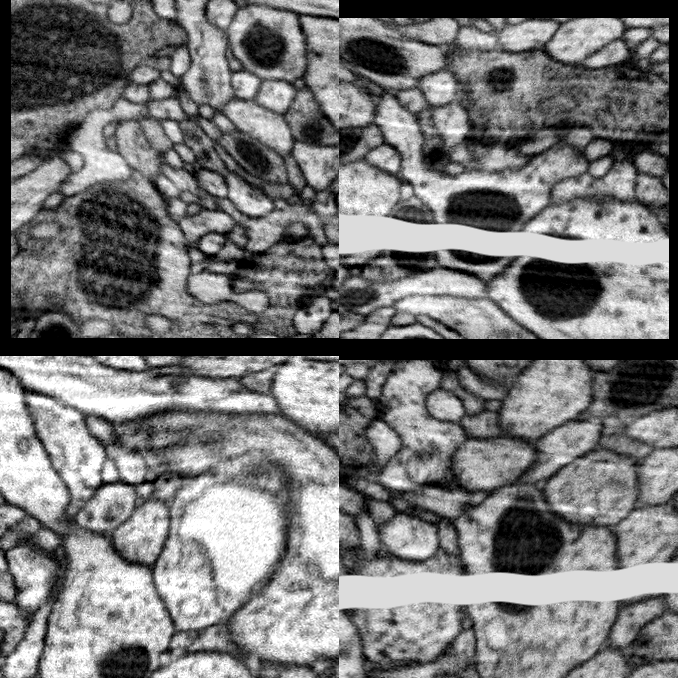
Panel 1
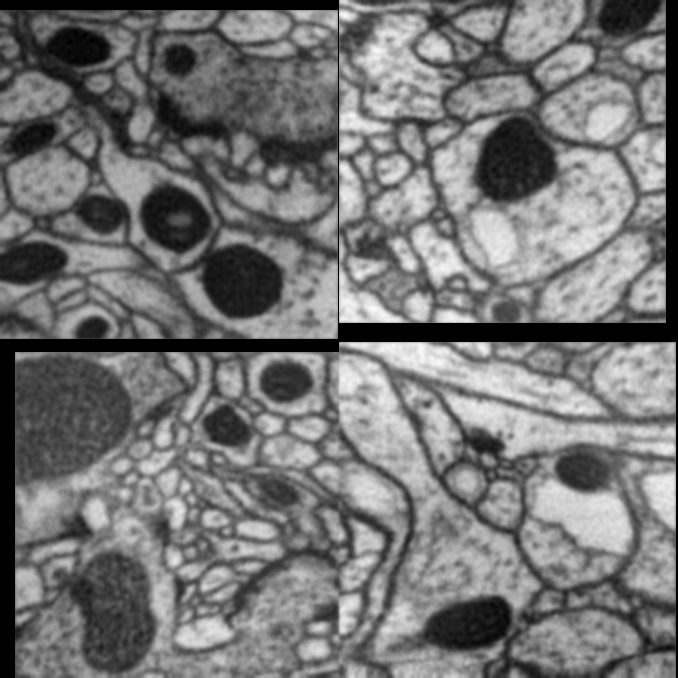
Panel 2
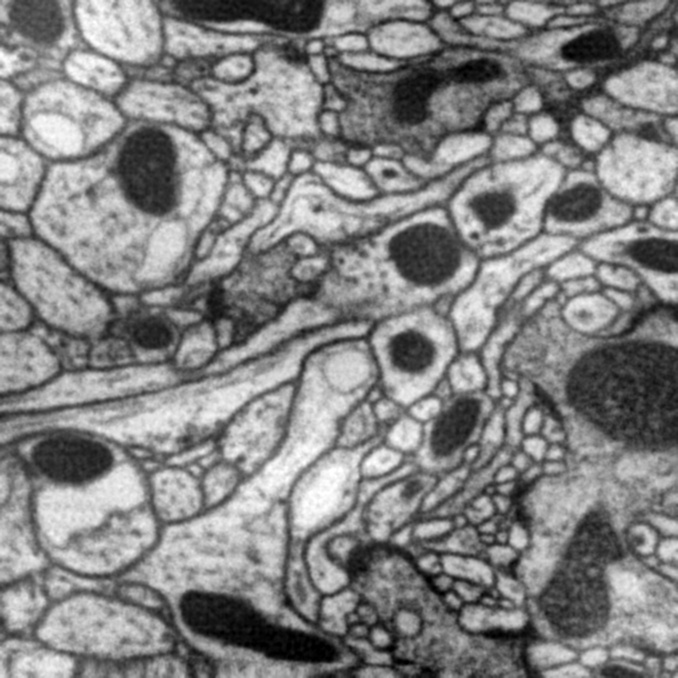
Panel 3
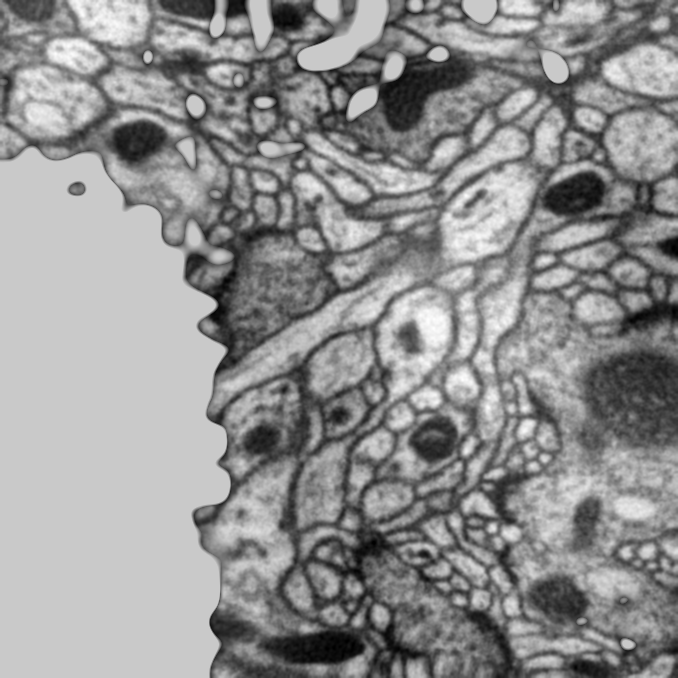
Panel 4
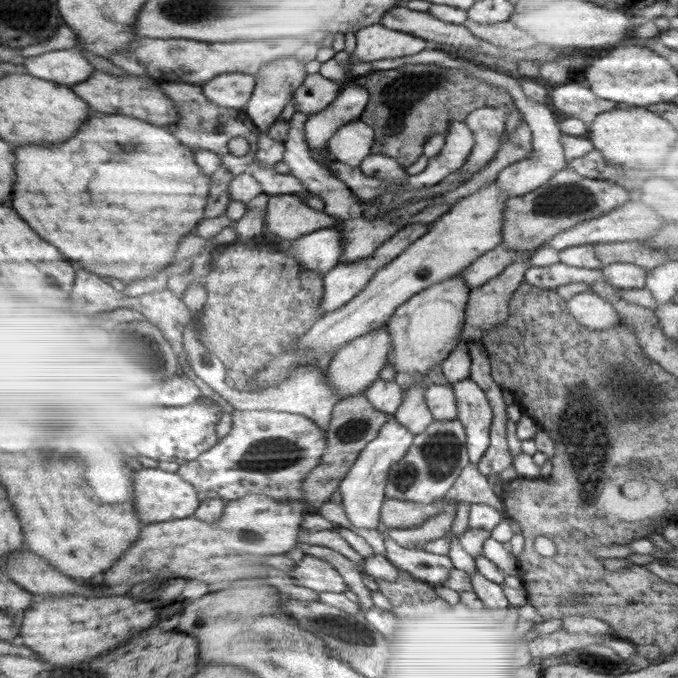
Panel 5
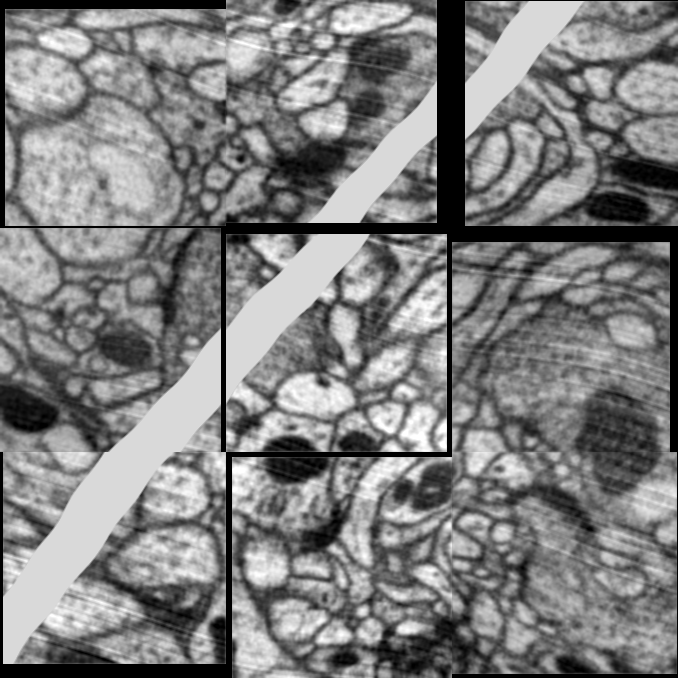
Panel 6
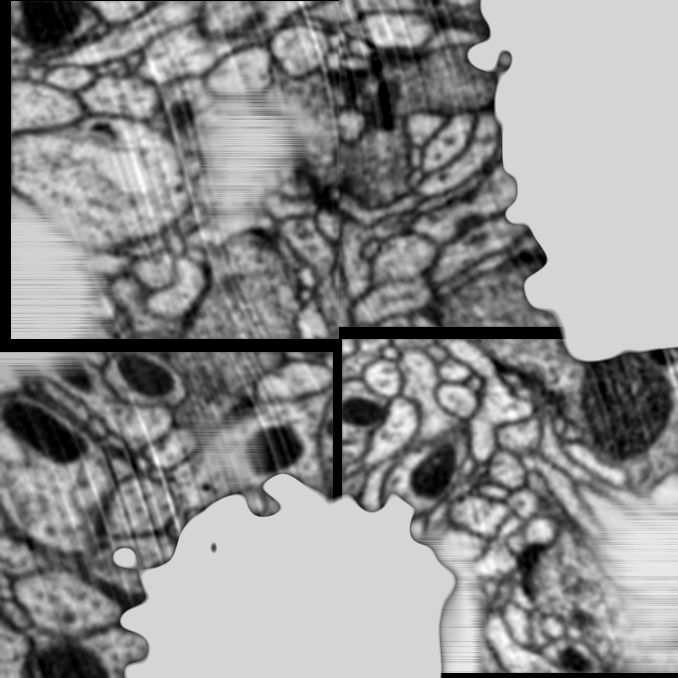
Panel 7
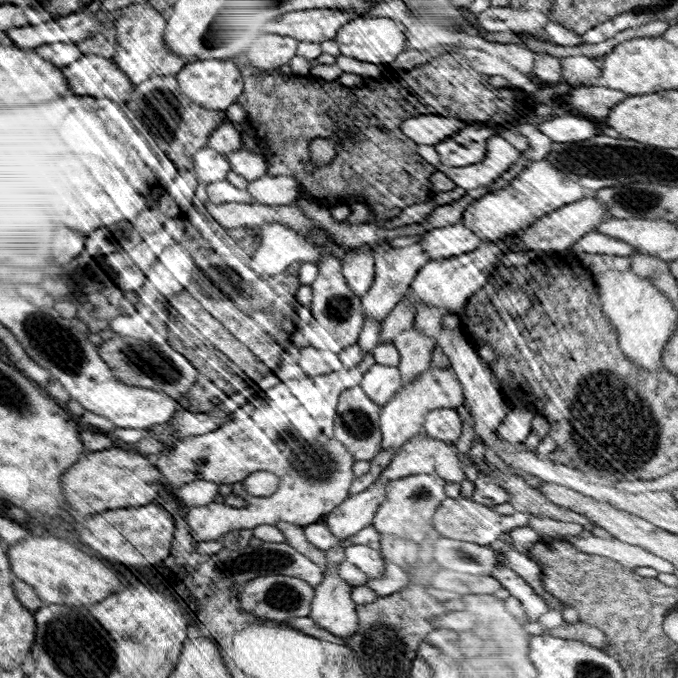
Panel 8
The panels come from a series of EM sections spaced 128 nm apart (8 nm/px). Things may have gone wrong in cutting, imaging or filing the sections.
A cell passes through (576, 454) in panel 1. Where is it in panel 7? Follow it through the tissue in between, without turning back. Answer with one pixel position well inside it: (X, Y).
(72, 79)

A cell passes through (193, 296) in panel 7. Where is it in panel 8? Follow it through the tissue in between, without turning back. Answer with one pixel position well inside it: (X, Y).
(172, 271)

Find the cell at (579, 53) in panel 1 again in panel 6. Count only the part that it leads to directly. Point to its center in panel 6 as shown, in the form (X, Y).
(355, 18)

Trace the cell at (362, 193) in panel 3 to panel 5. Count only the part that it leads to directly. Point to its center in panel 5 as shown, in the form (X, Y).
(360, 239)

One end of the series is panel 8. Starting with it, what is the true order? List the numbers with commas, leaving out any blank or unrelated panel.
8, 7, 6, 5, 4, 3, 2, 1

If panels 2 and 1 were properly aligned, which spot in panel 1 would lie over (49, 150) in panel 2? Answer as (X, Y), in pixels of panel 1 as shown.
(358, 156)

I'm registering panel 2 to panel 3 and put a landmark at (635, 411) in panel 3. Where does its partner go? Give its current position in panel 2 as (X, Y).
(59, 434)

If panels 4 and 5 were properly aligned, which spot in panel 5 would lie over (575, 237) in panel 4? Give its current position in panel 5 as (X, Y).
(563, 241)

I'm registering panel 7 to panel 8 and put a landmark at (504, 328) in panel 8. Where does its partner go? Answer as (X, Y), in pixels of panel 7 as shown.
(480, 317)

